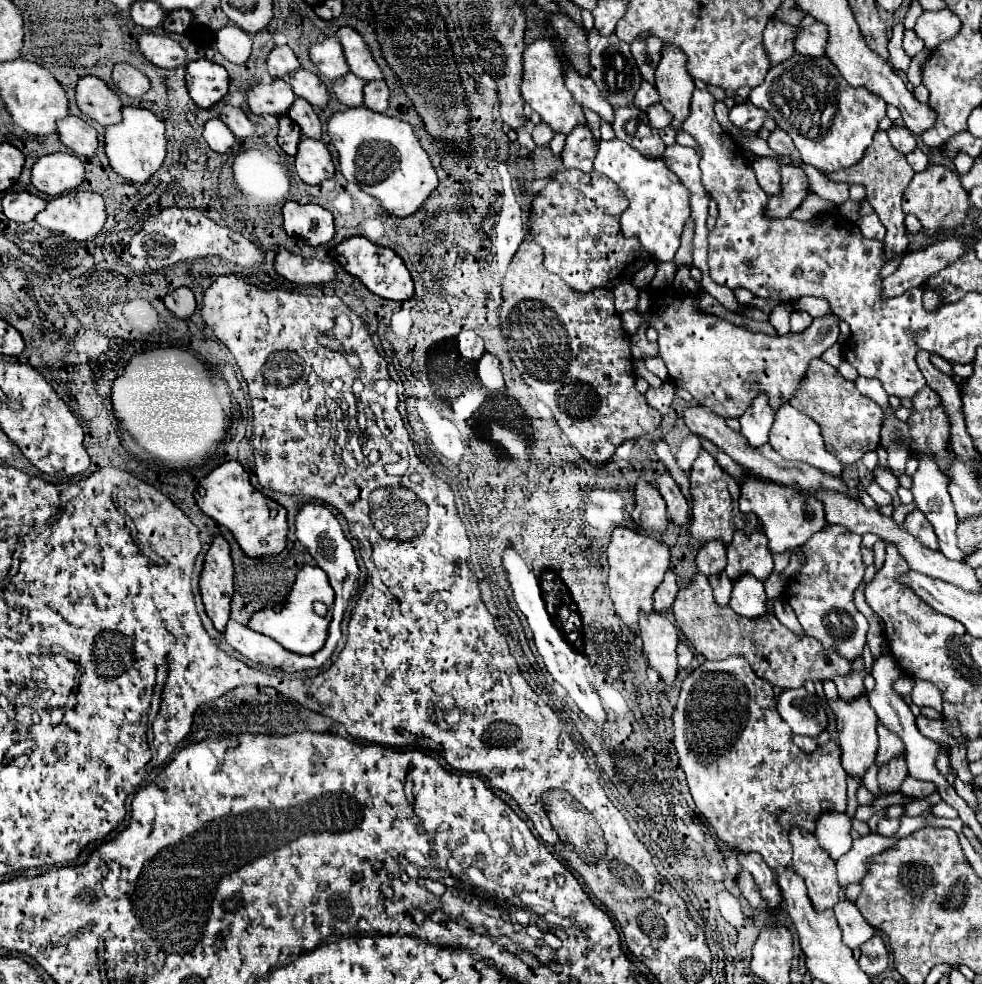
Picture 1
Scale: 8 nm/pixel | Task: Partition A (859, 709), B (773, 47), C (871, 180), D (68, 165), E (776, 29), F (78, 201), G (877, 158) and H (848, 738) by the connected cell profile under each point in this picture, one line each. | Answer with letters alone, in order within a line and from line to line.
A H
B E
C G
D
F

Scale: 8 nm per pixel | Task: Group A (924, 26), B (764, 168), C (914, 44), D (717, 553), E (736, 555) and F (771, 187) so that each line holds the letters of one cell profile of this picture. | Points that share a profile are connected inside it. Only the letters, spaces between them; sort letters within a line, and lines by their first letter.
A
B F
C
D
E

